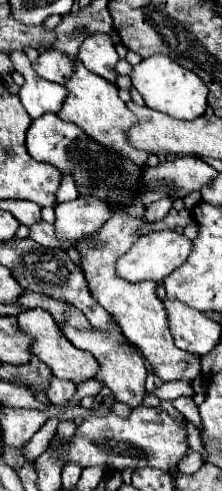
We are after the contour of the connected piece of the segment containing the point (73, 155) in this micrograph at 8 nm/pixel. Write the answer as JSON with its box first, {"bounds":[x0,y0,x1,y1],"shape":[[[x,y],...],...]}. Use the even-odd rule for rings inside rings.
{"bounds":[27,112,201,382],"shape":[[[51,112],[31,122],[27,130],[27,152],[35,160],[53,164],[61,174],[71,174],[75,178],[75,184],[81,196],[97,196],[97,198],[109,200],[115,206],[115,214],[93,236],[93,240],[99,246],[97,248],[87,248],[87,244],[79,246],[79,252],[83,254],[81,268],[89,282],[89,290],[93,298],[99,300],[99,304],[115,318],[123,336],[143,352],[143,356],[151,362],[155,374],[163,382],[195,380],[201,374],[199,356],[191,356],[189,352],[183,352],[173,344],[165,306],[155,294],[157,284],[155,282],[131,284],[119,278],[115,272],[115,260],[131,248],[131,244],[139,238],[137,228],[145,224],[143,222],[145,206],[137,202],[139,194],[135,192],[135,186],[139,182],[143,168],[137,168],[129,160],[119,158],[113,152],[107,152],[107,148],[101,148],[99,144],[95,144],[85,132],[79,132],[75,124],[67,124],[65,120],[59,120],[57,114],[51,114]]]}

